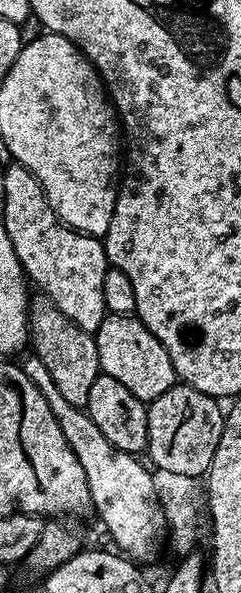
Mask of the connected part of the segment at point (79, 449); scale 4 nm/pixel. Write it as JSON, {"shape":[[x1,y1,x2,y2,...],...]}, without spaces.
{"shape":[[29,353,24,356,23,370,31,385,43,393,47,405,51,405,51,413,55,413,55,421,59,421,59,429,63,429,63,437,67,437,67,445,79,457,79,465,83,465,83,474,87,476,87,489,92,510,97,510,101,523,107,534,113,538,112,546,120,554,134,560,149,559,157,550,167,535,163,509,156,499,155,488,152,484,153,473,143,469,136,454,115,449,103,433,91,421,89,412,71,405,59,393,51,373,47,373,47,365,39,361,39,357]]}

